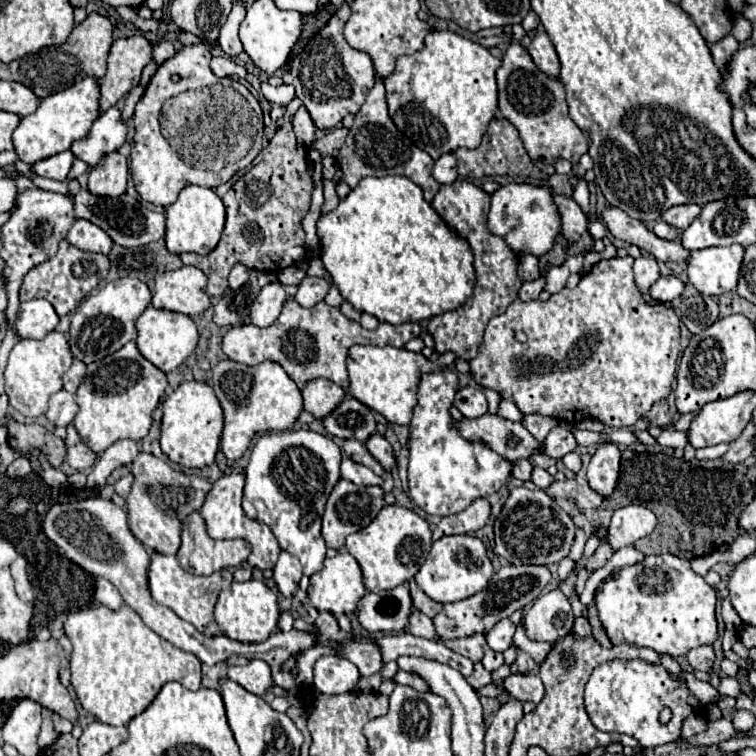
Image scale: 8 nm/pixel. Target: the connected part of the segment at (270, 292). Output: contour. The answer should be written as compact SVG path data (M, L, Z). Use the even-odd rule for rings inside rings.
M279 282L267 284L251 306L251 322L261 328L271 326L277 320L277 316L281 314L285 300L287 300L287 294L283 290L283 284L279 284Z

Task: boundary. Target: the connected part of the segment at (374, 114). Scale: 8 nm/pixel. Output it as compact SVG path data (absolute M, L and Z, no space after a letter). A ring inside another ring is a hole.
M377 78L375 86L367 94L365 104L355 114L355 124L349 130L349 136L347 136L345 144L341 146L337 162L339 162L339 168L343 170L343 180L349 184L349 188L355 188L357 182L365 176L401 174L401 176L407 176L409 180L413 180L417 186L421 186L421 190L425 194L425 200L431 202L433 196L437 194L439 186L441 186L431 174L435 160L427 152L423 152L421 148L411 144L397 130L393 120L389 118L387 102L385 102L385 86L383 86L381 78Z

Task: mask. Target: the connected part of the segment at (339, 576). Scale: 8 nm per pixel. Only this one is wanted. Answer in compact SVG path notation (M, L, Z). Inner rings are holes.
M345 550L337 552L337 556L333 556L333 558L325 558L323 570L311 576L311 584L309 584L309 590L307 590L311 606L315 606L321 612L331 612L333 616L353 614L357 610L357 602L365 596L365 592L367 590L363 586L361 568L359 568L357 560Z

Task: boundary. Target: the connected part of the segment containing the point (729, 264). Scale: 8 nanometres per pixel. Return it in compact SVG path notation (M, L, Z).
M737 244L691 252L687 268L691 284L705 296L721 296L735 290L743 252Z

